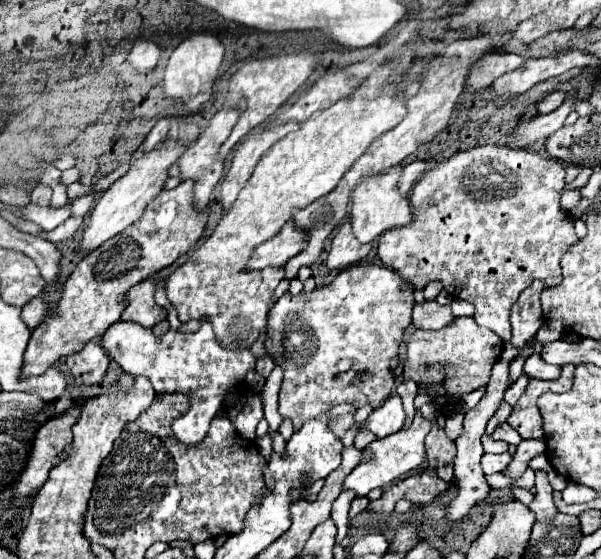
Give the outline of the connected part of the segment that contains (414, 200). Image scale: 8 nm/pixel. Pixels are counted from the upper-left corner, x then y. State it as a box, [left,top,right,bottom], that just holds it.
[378,145,578,341]

